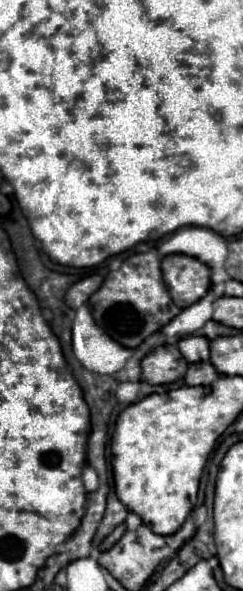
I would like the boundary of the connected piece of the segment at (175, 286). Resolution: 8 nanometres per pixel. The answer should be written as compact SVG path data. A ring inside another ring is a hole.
M188 255L162 257L162 273L166 287L180 309L196 303L210 289L210 269Z

